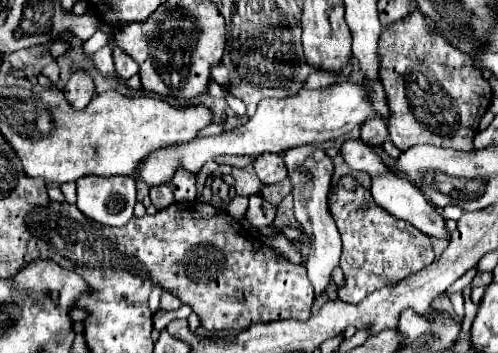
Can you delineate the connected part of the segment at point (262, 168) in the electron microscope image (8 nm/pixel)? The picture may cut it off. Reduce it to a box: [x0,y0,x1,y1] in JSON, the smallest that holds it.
[253,154,287,184]

